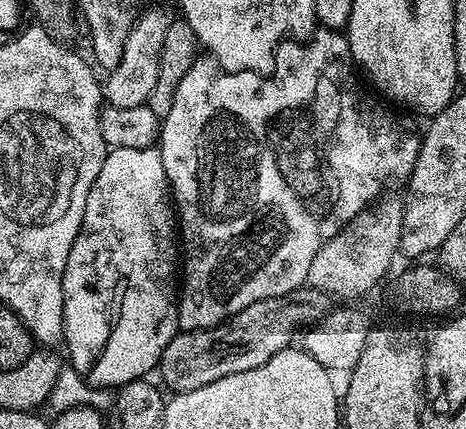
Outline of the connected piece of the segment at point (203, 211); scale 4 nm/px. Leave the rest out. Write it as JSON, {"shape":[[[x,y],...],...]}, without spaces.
{"shape":[[[318,28],[305,40],[283,40],[274,54],[274,71],[268,75],[254,74],[250,70],[223,70],[215,58],[200,56],[194,61],[192,68],[188,68],[184,80],[180,80],[180,88],[176,88],[176,97],[172,99],[172,108],[168,111],[168,116],[160,122],[160,149],[164,172],[170,181],[172,202],[176,207],[180,246],[184,251],[178,296],[178,325],[182,330],[203,330],[215,326],[225,318],[248,308],[248,304],[279,298],[303,289],[307,285],[308,268],[316,252],[320,252],[320,248],[324,248],[328,240],[341,234],[379,197],[377,194],[385,188],[386,181],[405,183],[414,171],[416,156],[422,143],[421,137],[417,133],[414,135],[410,131],[412,129],[407,128],[401,121],[395,124],[394,132],[390,132],[390,122],[394,116],[372,112],[372,108],[364,110],[364,104],[350,104],[352,100],[348,100],[348,86],[342,86],[342,62],[355,62],[345,33],[342,30]]]}

